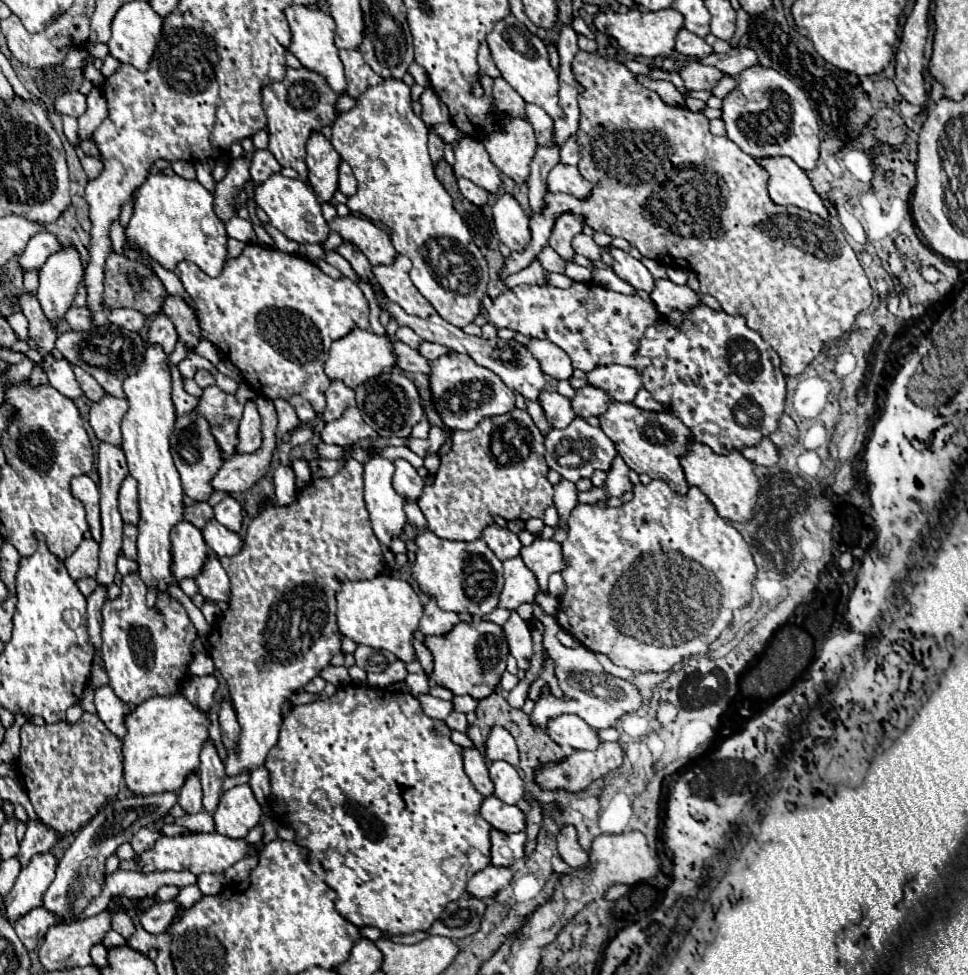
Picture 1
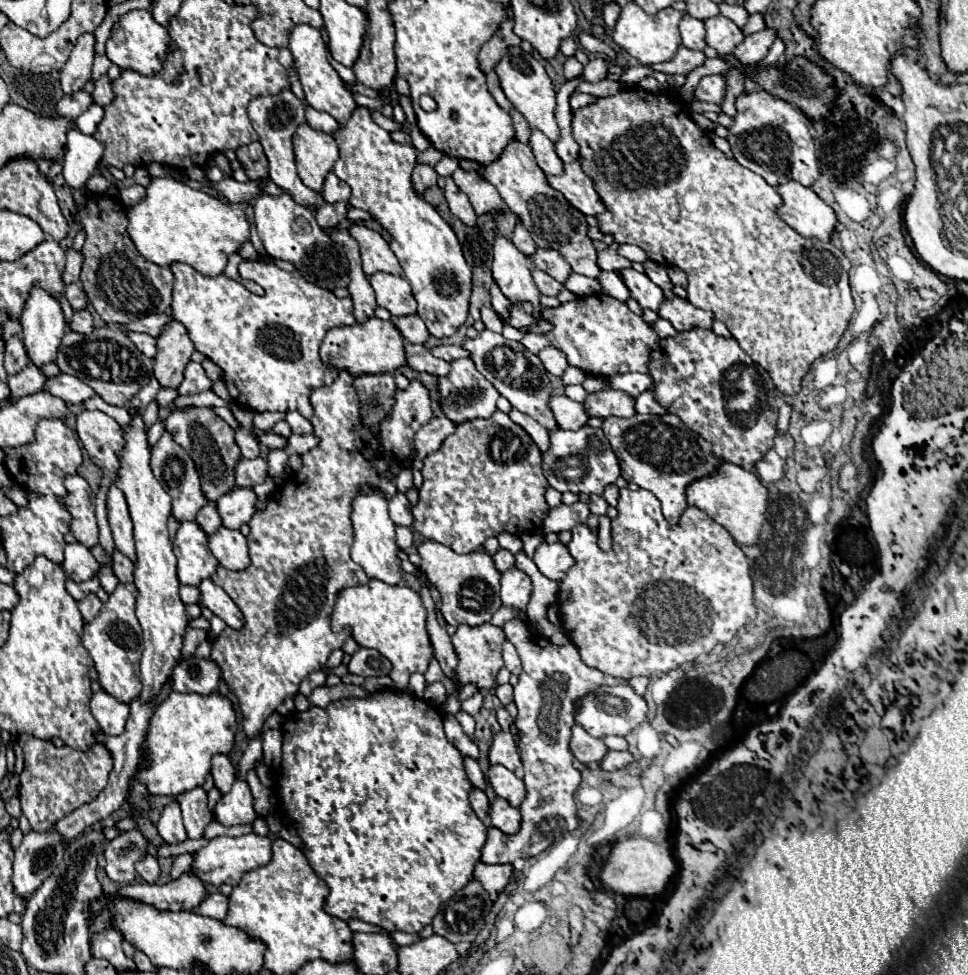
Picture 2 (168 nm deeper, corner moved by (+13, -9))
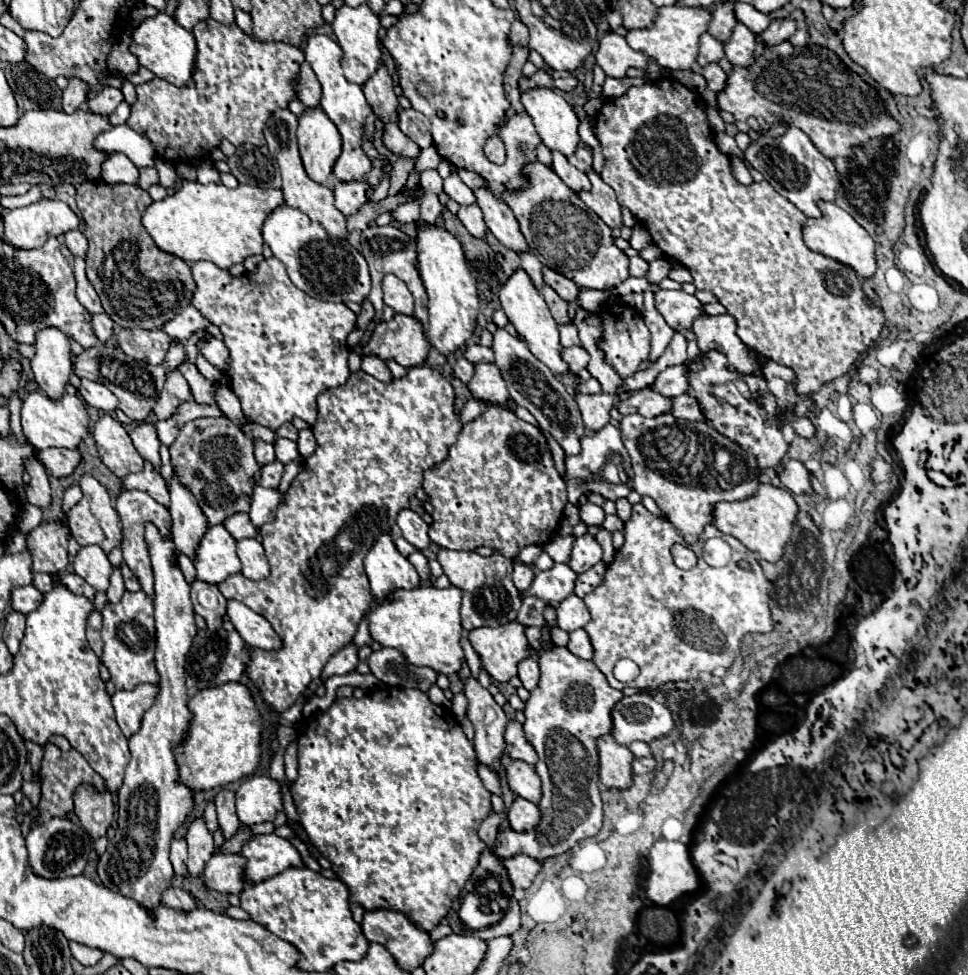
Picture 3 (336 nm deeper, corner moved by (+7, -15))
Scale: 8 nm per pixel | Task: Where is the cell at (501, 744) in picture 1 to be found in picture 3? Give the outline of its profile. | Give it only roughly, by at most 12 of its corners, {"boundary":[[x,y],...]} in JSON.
{"boundary":[[520,722],[506,728],[506,750],[512,760],[538,762]]}

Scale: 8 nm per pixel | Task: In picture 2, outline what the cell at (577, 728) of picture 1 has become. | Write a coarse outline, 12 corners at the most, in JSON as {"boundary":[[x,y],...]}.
{"boundary":[[572,726],[570,750],[586,766],[608,752],[600,738]]}

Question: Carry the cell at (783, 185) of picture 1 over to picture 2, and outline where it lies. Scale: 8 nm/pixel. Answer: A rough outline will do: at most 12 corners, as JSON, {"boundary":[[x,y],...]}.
{"boundary":[[796,180],[778,184],[776,214],[828,242],[834,210]]}

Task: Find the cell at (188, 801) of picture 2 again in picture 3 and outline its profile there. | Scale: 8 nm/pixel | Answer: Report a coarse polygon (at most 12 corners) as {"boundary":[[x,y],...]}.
{"boundary":[[194,820],[186,834],[188,872],[200,878],[214,848],[204,820]]}

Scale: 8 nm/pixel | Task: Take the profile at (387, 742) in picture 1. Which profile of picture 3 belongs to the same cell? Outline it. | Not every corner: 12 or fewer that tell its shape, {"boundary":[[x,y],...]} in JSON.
{"boundary":[[336,700],[290,792],[350,904],[426,930],[486,848],[452,710]]}

